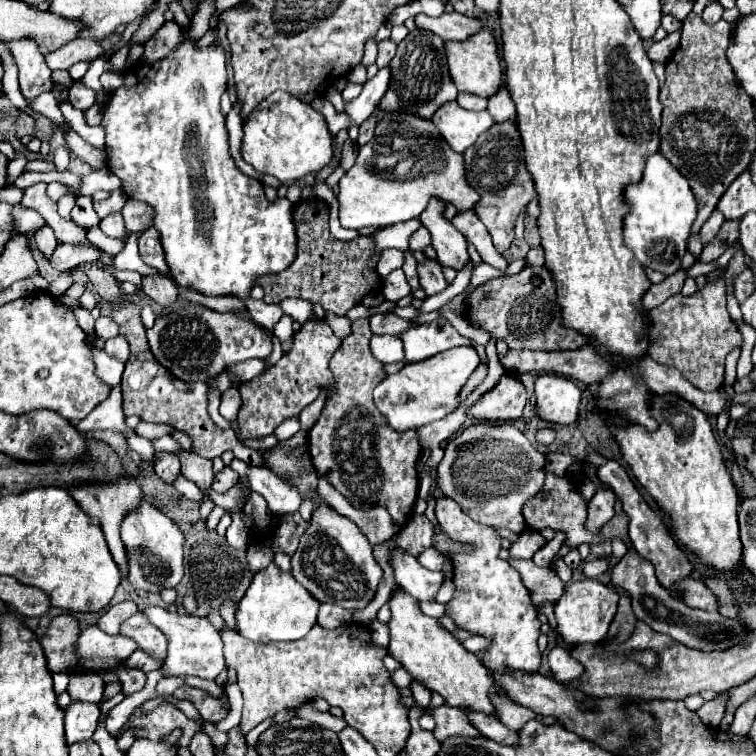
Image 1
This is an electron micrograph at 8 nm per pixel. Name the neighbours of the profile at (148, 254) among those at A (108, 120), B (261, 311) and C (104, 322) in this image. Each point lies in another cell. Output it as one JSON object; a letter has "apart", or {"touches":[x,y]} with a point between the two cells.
{"A":{"touches":[162,248]},"B":"apart","C":"apart"}

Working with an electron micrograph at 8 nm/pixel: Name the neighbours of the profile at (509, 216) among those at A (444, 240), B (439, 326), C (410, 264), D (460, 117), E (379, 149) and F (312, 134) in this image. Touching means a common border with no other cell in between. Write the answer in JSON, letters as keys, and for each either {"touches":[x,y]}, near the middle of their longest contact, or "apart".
{"A":"apart","B":"apart","C":"apart","D":{"touches":[477,137]},"E":{"touches":[467,181]},"F":"apart"}

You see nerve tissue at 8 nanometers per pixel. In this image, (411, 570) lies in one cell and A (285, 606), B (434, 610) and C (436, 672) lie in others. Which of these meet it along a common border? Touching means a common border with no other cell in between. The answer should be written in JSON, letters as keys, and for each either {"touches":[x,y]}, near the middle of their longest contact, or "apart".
{"A":"apart","B":{"touches":[426,600]},"C":{"touches":[407,592]}}

